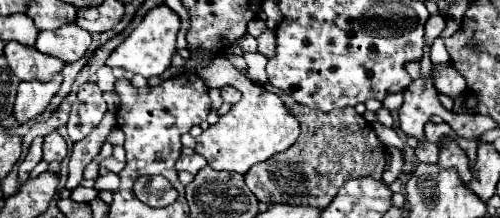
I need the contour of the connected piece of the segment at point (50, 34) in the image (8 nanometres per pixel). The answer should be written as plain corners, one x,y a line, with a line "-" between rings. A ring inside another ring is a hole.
75,23
59,27
57,31
39,31
35,47
51,57
61,59
63,63
73,63
81,59
91,45
91,33
77,27

